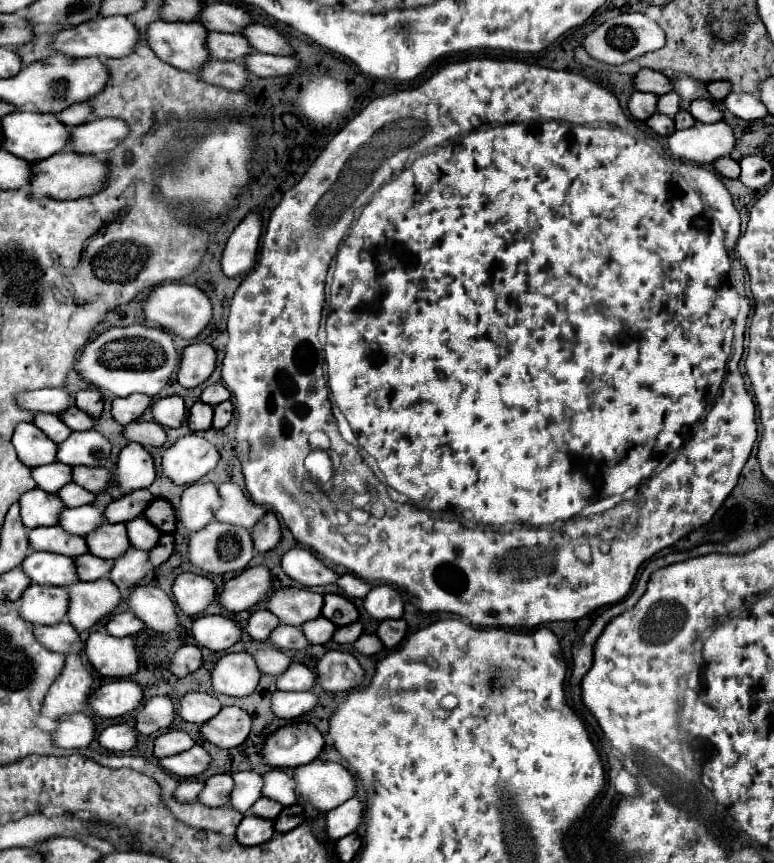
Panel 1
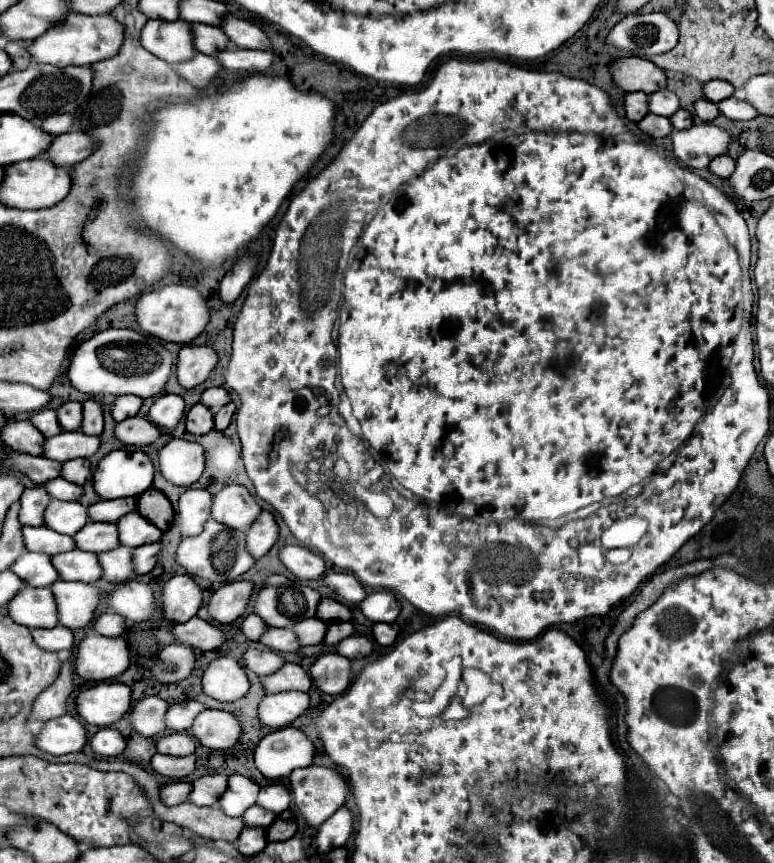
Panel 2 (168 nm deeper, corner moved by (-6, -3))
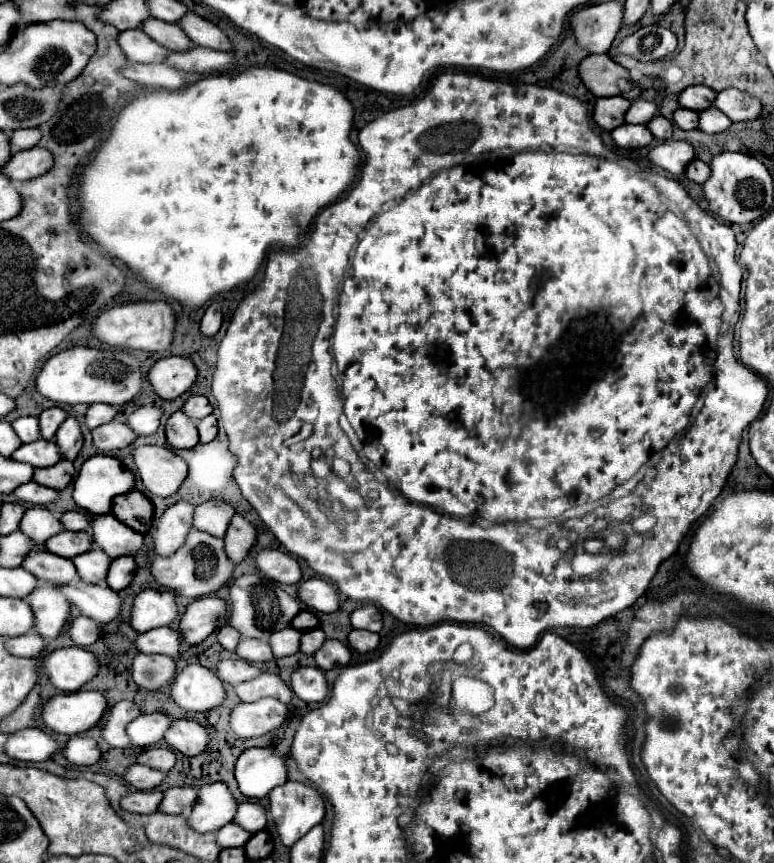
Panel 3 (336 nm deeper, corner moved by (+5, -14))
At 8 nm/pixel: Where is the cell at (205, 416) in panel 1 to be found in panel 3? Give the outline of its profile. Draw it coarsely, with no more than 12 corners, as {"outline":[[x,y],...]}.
{"outline":[[181,410],[165,434],[173,448],[199,444],[197,424]]}

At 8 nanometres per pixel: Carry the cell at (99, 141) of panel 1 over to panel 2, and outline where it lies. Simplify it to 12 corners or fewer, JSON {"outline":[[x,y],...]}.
{"outline":[[82,131],[54,137],[40,157],[72,167],[94,151],[96,141]]}

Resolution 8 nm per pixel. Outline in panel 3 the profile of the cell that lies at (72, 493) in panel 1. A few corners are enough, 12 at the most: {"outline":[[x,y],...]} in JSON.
{"outline":[[27,482],[15,490],[15,496],[35,506],[53,504],[57,490]]}

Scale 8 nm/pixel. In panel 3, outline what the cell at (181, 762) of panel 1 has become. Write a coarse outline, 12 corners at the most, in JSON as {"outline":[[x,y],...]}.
{"outline":[[133,764],[125,778],[137,790],[153,790],[167,778],[161,770]]}

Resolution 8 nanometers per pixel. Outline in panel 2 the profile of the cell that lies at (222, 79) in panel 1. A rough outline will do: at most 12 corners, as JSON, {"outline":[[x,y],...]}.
{"outline":[[204,53],[174,65],[176,73],[206,89],[220,73],[220,63]]}

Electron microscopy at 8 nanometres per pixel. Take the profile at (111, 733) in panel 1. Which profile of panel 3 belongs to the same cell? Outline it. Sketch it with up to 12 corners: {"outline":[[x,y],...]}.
{"outline":[[73,736],[63,754],[71,764],[91,766],[101,758],[97,742]]}

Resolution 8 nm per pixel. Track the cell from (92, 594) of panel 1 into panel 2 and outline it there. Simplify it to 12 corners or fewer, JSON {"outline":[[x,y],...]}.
{"outline":[[52,583],[58,623],[92,621],[100,591],[88,583]]}

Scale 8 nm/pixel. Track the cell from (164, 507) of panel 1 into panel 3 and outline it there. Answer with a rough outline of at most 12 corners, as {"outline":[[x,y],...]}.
{"outline":[[137,490],[113,498],[113,514],[147,534],[153,504]]}

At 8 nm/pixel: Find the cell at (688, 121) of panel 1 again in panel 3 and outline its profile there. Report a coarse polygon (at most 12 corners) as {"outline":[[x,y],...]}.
{"outline":[[663,116],[647,124],[657,140],[669,140],[673,136],[673,124]]}

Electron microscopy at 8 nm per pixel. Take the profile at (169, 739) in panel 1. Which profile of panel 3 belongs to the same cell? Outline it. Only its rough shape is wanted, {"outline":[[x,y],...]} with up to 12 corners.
{"outline":[[149,748],[137,762],[169,772],[175,754],[169,748]]}

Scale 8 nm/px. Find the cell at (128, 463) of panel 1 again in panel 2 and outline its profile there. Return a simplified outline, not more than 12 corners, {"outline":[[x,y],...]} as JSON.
{"outline":[[110,451],[94,471],[100,499],[144,493],[154,465],[142,451]]}

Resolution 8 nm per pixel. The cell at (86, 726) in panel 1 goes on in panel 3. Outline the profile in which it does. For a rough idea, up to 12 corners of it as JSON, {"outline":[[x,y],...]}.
{"outline":[[39,728],[11,734],[5,752],[23,762],[45,762],[57,740]]}

